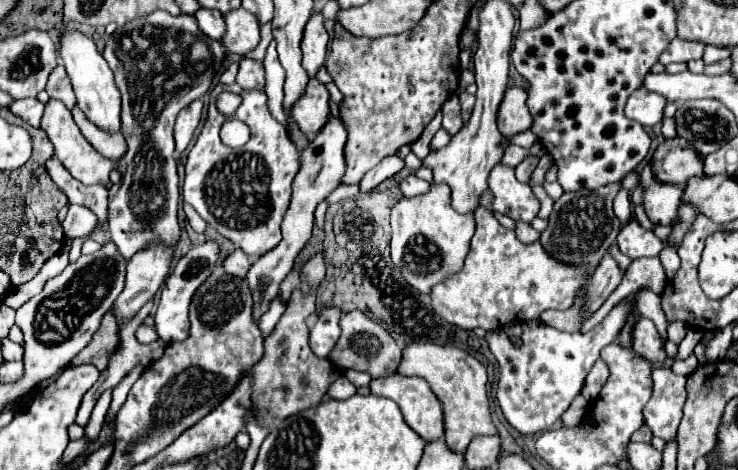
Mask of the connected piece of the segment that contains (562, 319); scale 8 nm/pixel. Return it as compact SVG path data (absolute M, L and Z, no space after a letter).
M580 290L580 294L576 296L576 302L572 306L572 310L566 312L556 312L556 310L548 310L540 316L542 322L550 324L556 330L566 330L566 332L578 332L580 326L576 326L576 318L580 318L580 302L584 300L584 290Z

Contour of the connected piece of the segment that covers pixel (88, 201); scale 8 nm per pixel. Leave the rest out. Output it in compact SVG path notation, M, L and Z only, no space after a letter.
M56 158L46 162L46 170L50 174L50 178L58 184L58 188L68 196L70 204L80 204L90 208L100 224L104 226L104 230L108 230L108 190L100 184L96 186L84 186L80 182L76 182L68 170L64 170L64 166L60 166L60 162L56 162Z

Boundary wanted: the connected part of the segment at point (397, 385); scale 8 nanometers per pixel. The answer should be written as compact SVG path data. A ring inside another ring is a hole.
M392 374L388 378L374 378L370 382L370 390L376 396L384 396L394 400L400 406L400 412L404 416L404 422L426 442L438 440L444 434L444 424L442 424L442 410L438 398L434 398L432 390L424 382L424 378L418 376L402 376L402 374Z

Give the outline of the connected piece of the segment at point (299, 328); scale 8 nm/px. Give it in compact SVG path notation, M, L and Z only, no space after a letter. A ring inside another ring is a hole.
M314 256L308 266L304 266L304 278L312 282L312 294L308 298L292 298L292 306L282 314L280 322L276 324L274 332L264 340L264 356L256 366L252 366L252 406L250 412L254 412L256 424L262 428L272 426L276 420L284 420L292 414L298 414L300 410L318 406L322 396L326 394L328 386L342 374L336 366L330 368L330 360L316 358L308 346L308 324L306 318L314 314L314 300L316 300L316 288L324 280L326 266L322 256Z

